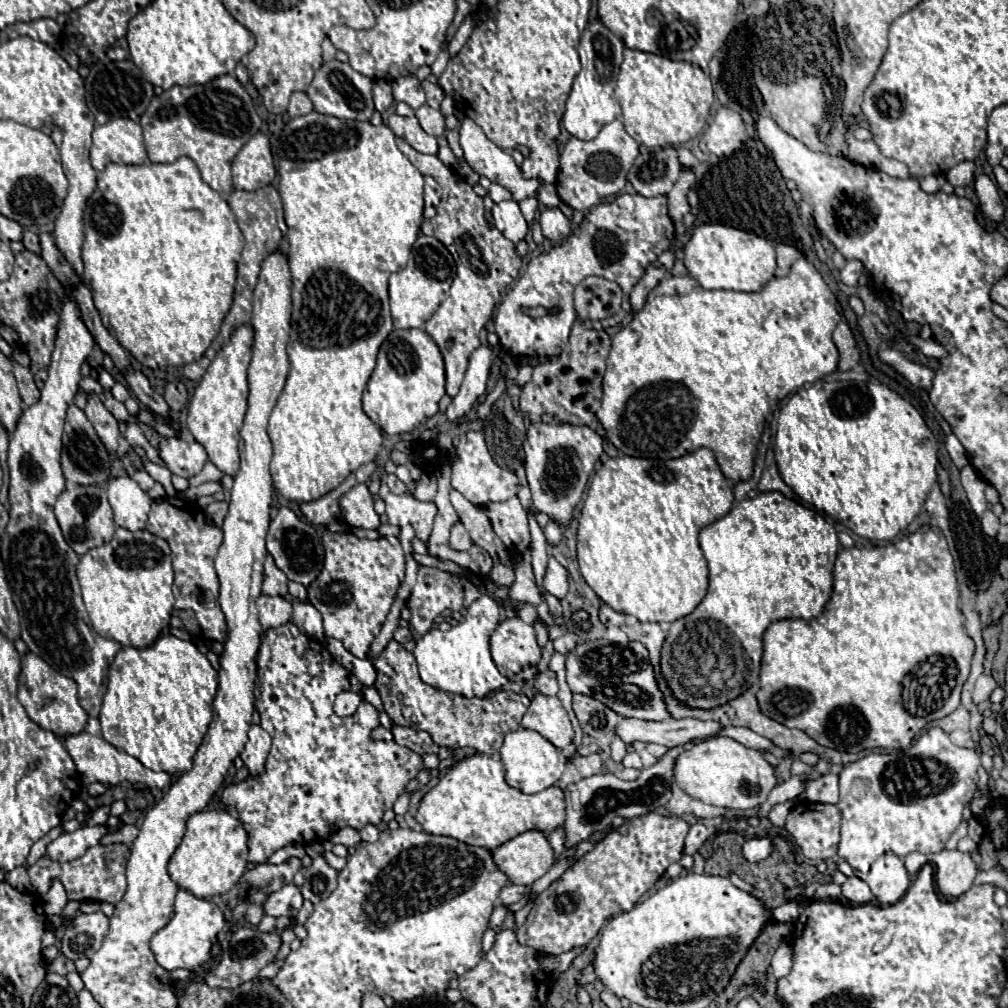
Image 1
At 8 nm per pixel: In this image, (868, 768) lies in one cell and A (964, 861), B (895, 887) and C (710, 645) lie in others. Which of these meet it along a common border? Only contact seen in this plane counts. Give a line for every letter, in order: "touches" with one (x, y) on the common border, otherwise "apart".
A: touches (923, 852)
B: touches (880, 856)
C: apart

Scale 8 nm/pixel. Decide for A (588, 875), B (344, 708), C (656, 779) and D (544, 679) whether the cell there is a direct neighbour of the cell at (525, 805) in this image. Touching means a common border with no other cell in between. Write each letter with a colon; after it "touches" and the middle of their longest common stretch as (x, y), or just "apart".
A: apart
B: apart
C: touches (565, 807)
D: apart

